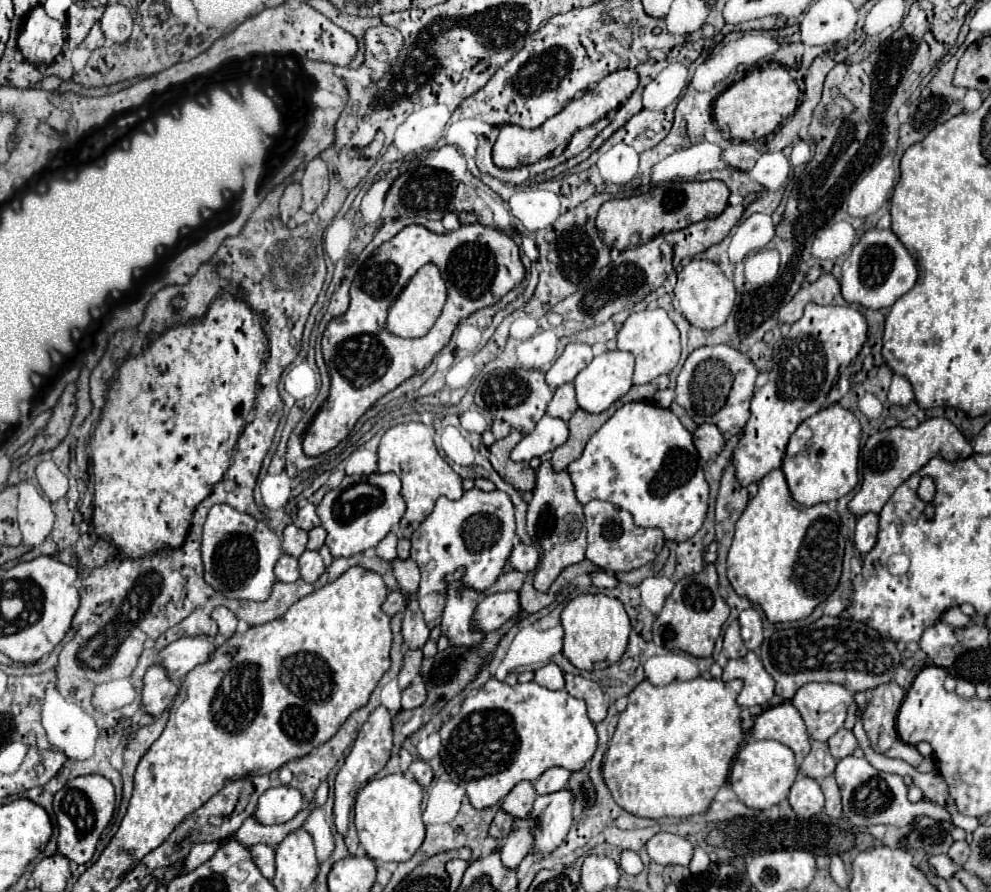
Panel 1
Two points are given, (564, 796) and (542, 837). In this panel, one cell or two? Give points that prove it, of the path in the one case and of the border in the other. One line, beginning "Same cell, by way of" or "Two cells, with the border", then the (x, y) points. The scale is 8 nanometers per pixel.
Same cell, by way of (547, 818), (543, 838)

